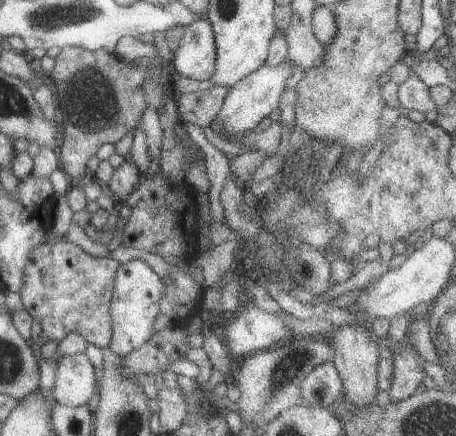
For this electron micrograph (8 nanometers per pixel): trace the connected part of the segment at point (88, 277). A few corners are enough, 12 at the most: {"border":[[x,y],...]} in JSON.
{"border":[[65,240],[36,245],[21,308],[38,344],[106,347],[118,263]]}

